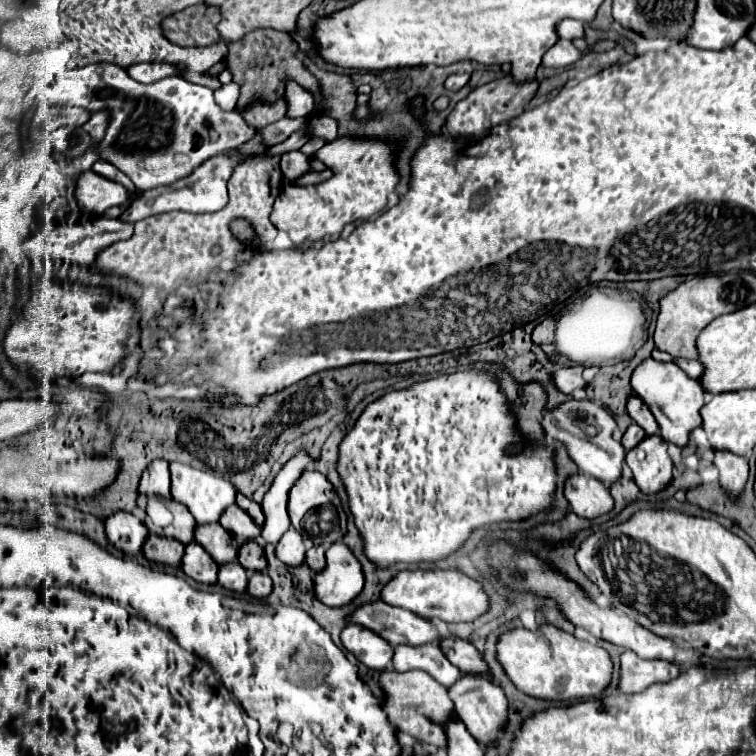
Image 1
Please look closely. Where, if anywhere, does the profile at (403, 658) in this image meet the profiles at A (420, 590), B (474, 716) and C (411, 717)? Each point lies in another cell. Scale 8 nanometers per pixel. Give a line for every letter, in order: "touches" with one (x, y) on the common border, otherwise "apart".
A: apart
B: touches (455, 681)
C: touches (425, 672)

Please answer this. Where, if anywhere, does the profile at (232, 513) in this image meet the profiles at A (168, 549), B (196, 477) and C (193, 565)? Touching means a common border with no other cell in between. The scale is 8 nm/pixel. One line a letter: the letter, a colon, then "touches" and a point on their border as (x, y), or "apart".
A: apart
B: touches (224, 510)
C: apart

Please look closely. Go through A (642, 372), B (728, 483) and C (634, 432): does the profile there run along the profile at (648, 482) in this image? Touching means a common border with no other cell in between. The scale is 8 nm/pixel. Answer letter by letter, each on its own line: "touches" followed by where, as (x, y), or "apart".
A: touches (663, 437)
B: apart
C: touches (637, 445)

